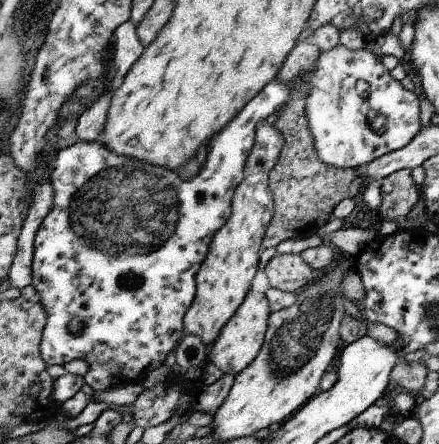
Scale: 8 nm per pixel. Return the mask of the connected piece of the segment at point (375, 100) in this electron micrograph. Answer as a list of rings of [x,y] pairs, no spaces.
[[[339,44],[326,53],[320,53],[313,71],[302,78],[306,85],[306,115],[314,136],[314,145],[319,158],[342,169],[358,169],[387,153],[407,146],[422,127],[420,101],[415,92],[406,90],[391,77],[381,60],[367,49],[351,51]]]

